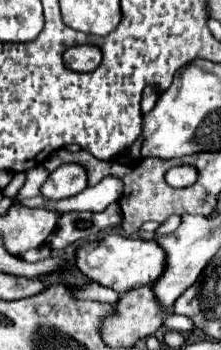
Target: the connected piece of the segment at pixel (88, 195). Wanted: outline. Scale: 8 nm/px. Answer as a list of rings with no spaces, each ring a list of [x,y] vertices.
[[[109,175],[105,177],[101,183],[97,183],[95,187],[85,189],[83,193],[71,197],[71,199],[63,199],[63,201],[50,201],[42,196],[25,199],[21,202],[22,205],[31,208],[43,207],[60,214],[67,213],[67,211],[103,211],[109,203],[121,199],[123,195],[123,183],[121,179]]]

